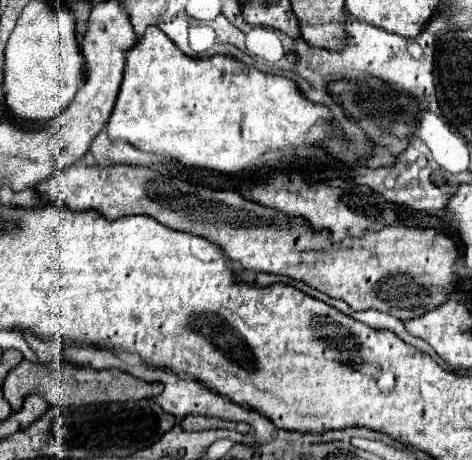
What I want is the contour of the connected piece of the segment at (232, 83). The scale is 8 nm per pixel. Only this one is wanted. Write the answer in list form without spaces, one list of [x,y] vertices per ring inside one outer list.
[[[150,25],[146,35],[138,39],[138,45],[126,51],[124,77],[116,105],[106,123],[106,133],[112,141],[122,139],[140,151],[168,155],[184,167],[236,175],[266,165],[276,169],[300,167],[306,159],[296,153],[300,149],[324,151],[324,147],[336,139],[336,125],[330,107],[308,101],[292,79],[266,75],[254,67],[242,65],[242,61],[230,55],[212,55],[204,59],[188,57],[158,25]]]

